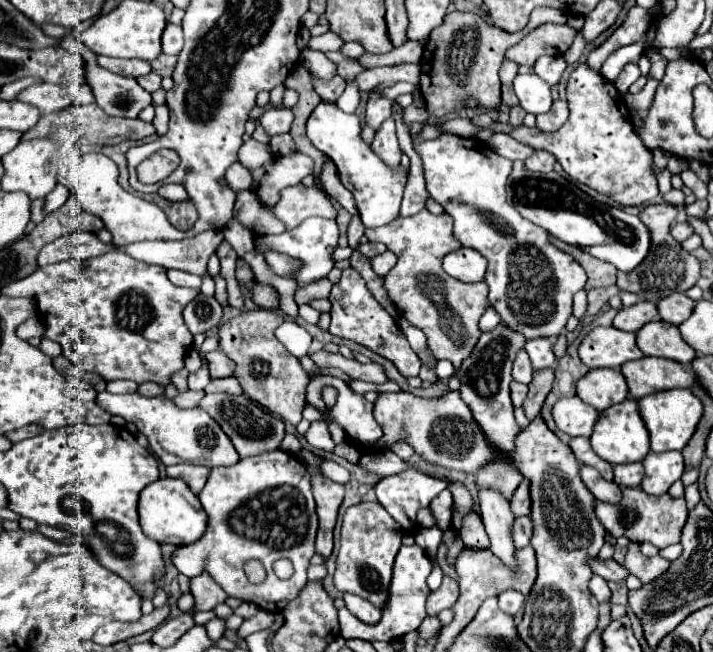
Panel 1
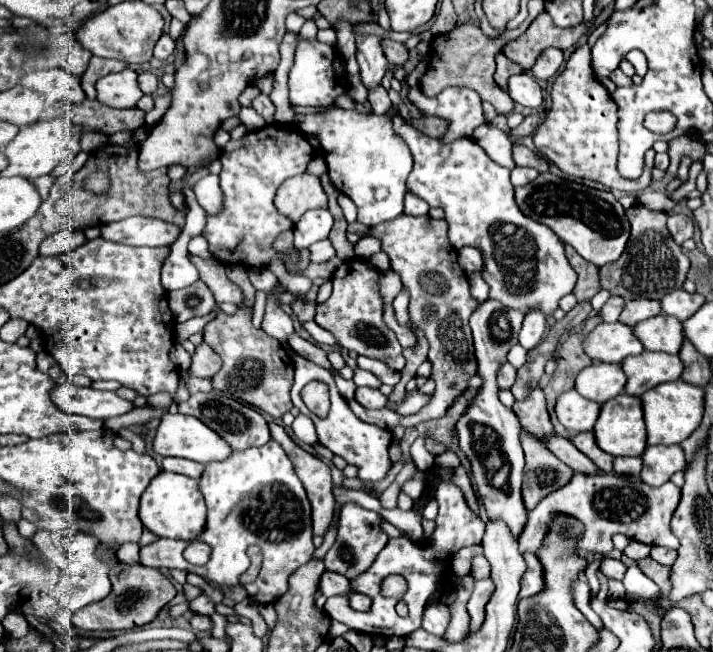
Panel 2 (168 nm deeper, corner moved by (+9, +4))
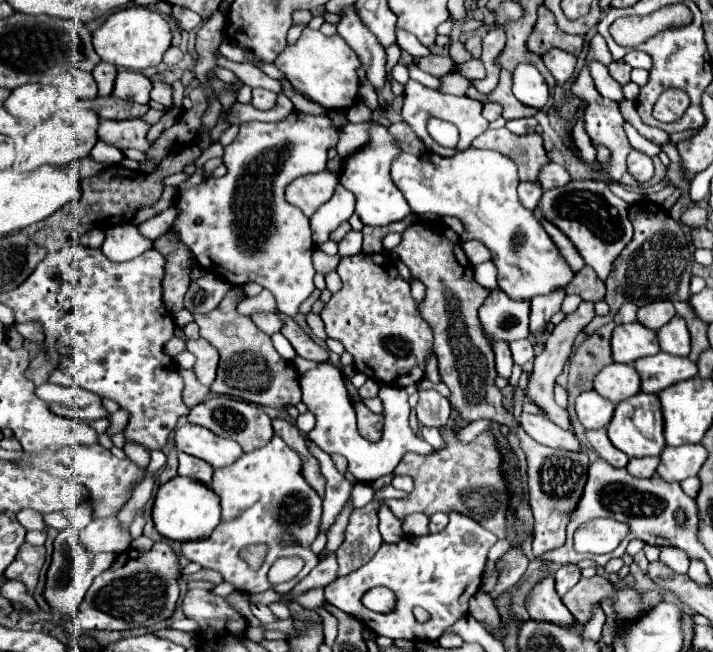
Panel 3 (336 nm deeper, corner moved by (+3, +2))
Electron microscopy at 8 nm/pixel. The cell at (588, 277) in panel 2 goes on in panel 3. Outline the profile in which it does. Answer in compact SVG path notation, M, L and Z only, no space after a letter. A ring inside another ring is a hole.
M584 266L576 276L574 280L566 286L566 292L568 294L578 294L582 300L592 300L592 302L600 302L604 300L604 282L596 276L596 272L590 268L590 266Z

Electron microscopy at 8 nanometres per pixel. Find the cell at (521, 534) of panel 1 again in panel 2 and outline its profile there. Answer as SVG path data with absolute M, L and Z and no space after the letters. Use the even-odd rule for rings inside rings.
M574 474L566 486L548 494L534 510L528 512L528 522L518 538L520 552L532 552L542 544L544 534L548 532L548 518L554 512L570 514L584 522L586 532L584 538L578 542L578 550L600 552L606 554L612 550L612 536L624 534L630 540L638 540L648 546L666 546L678 548L678 538L670 530L670 518L680 502L680 488L672 482L664 486L652 488L644 484L640 478L632 476L616 476L616 474L598 474L598 476L582 476Z

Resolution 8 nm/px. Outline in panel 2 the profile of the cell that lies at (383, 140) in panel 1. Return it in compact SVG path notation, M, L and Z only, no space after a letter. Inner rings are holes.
M382 86L374 88L374 90L368 94L368 102L372 104L372 112L374 112L374 114L386 114L388 108L392 106L392 102L390 102L390 98L388 98L388 94L386 94L386 90L384 90Z

